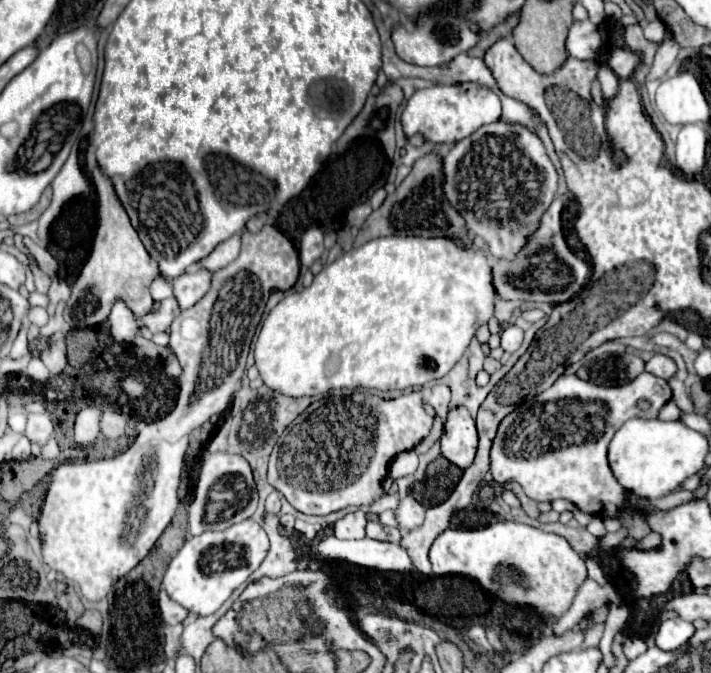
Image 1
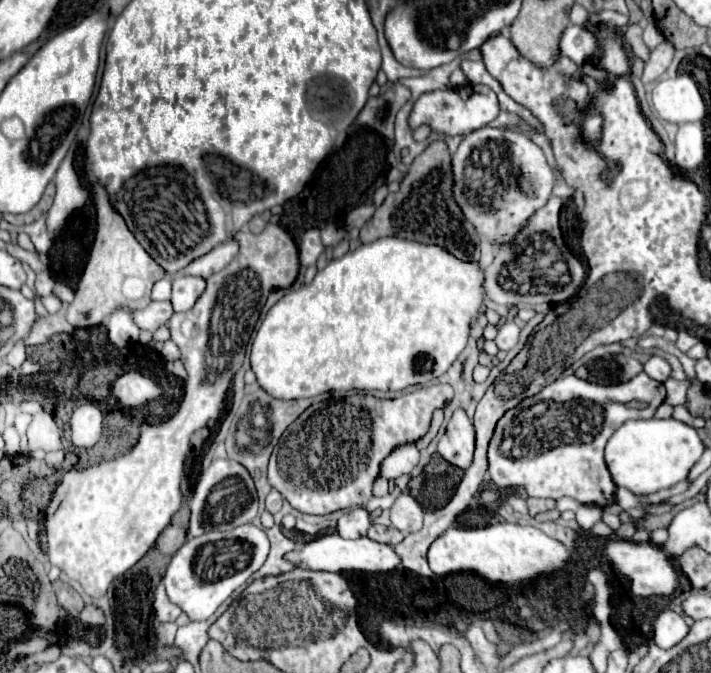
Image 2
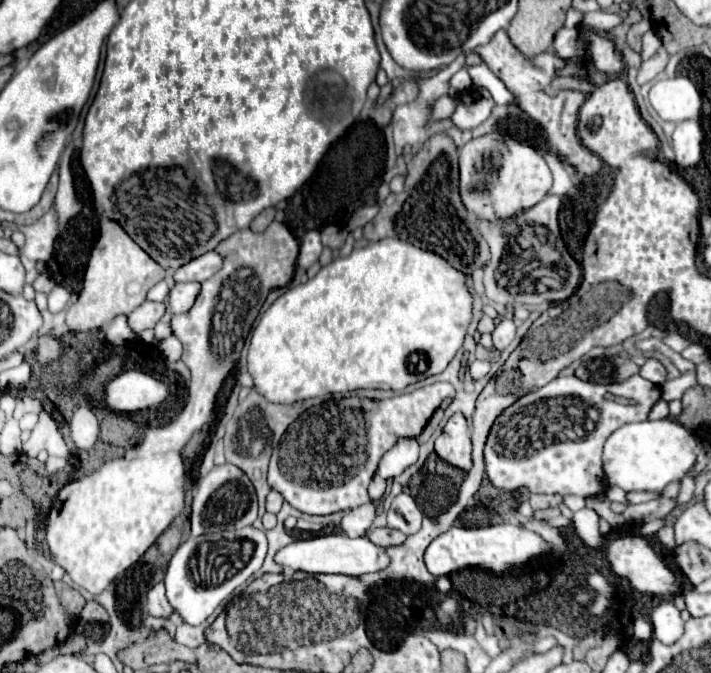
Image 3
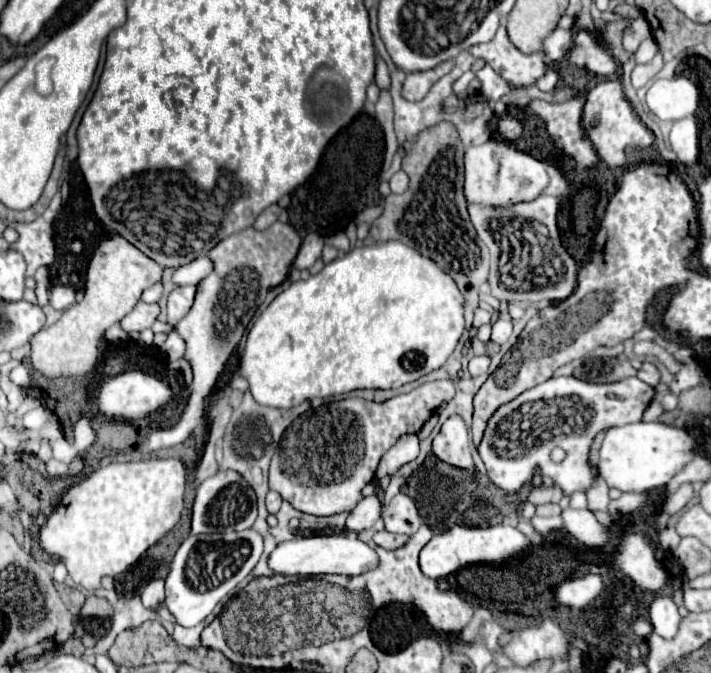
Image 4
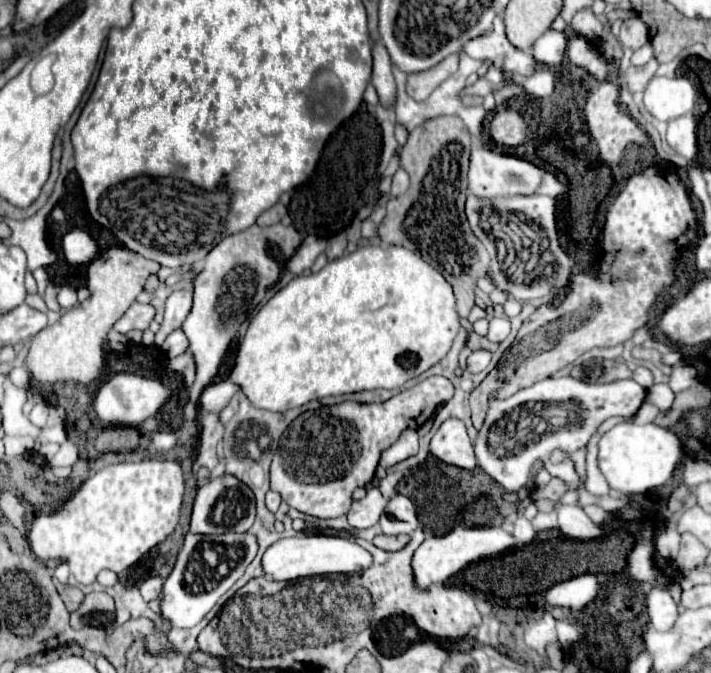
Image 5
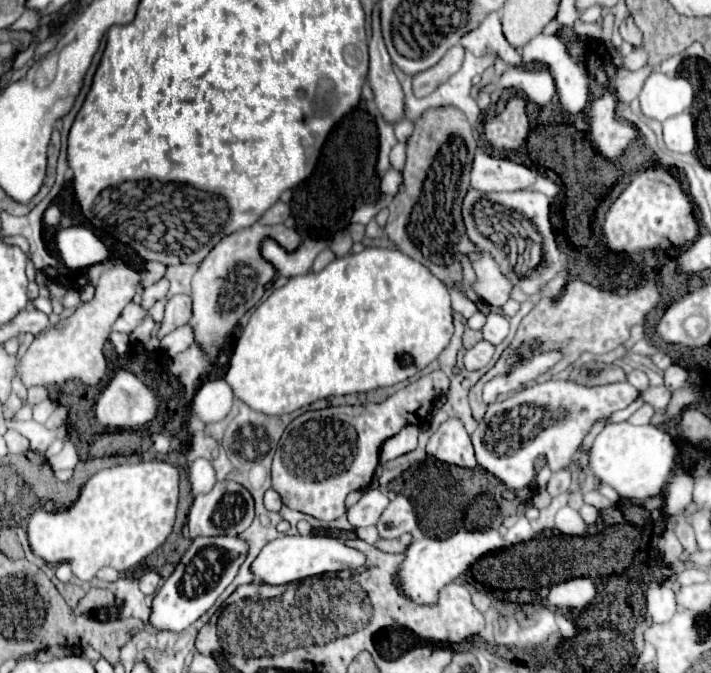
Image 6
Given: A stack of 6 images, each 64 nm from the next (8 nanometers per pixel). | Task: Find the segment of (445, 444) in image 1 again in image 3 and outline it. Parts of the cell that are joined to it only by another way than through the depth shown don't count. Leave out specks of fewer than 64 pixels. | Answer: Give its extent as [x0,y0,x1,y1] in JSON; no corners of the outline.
[434,412,472,470]

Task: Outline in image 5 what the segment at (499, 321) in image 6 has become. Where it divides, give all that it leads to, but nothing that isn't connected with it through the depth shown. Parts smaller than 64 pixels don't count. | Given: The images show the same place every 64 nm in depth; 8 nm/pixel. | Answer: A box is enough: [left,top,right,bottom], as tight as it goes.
[486,316,510,344]

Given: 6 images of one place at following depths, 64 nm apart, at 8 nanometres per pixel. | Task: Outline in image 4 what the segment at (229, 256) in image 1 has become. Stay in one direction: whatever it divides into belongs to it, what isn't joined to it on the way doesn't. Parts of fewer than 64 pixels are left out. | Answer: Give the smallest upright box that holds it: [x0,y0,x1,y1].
[172,256,212,286]

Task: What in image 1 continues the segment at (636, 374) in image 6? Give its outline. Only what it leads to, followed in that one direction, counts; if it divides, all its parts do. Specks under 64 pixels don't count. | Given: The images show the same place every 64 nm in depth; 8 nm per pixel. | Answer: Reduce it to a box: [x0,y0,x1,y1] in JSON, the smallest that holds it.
[646,354,676,378]

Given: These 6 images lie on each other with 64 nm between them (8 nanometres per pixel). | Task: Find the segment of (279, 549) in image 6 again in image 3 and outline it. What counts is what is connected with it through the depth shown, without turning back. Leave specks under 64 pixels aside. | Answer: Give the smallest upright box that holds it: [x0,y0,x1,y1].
[274,534,388,576]

